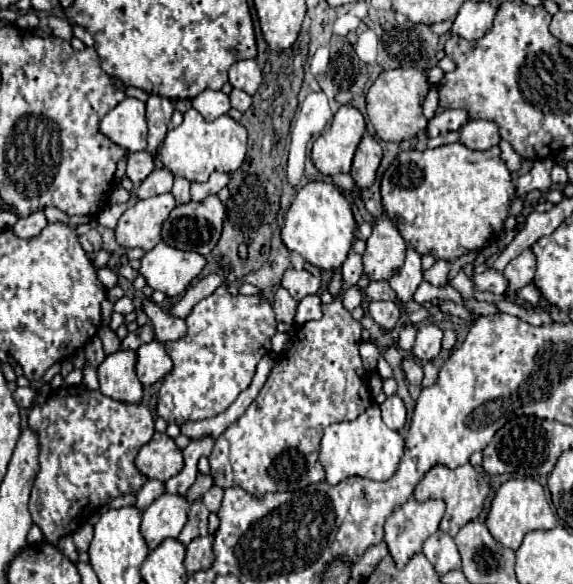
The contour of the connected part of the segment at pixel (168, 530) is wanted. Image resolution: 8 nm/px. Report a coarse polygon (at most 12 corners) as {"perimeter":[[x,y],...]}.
{"perimeter":[[160,495],[144,513],[140,533],[148,549],[178,537],[190,503]]}

